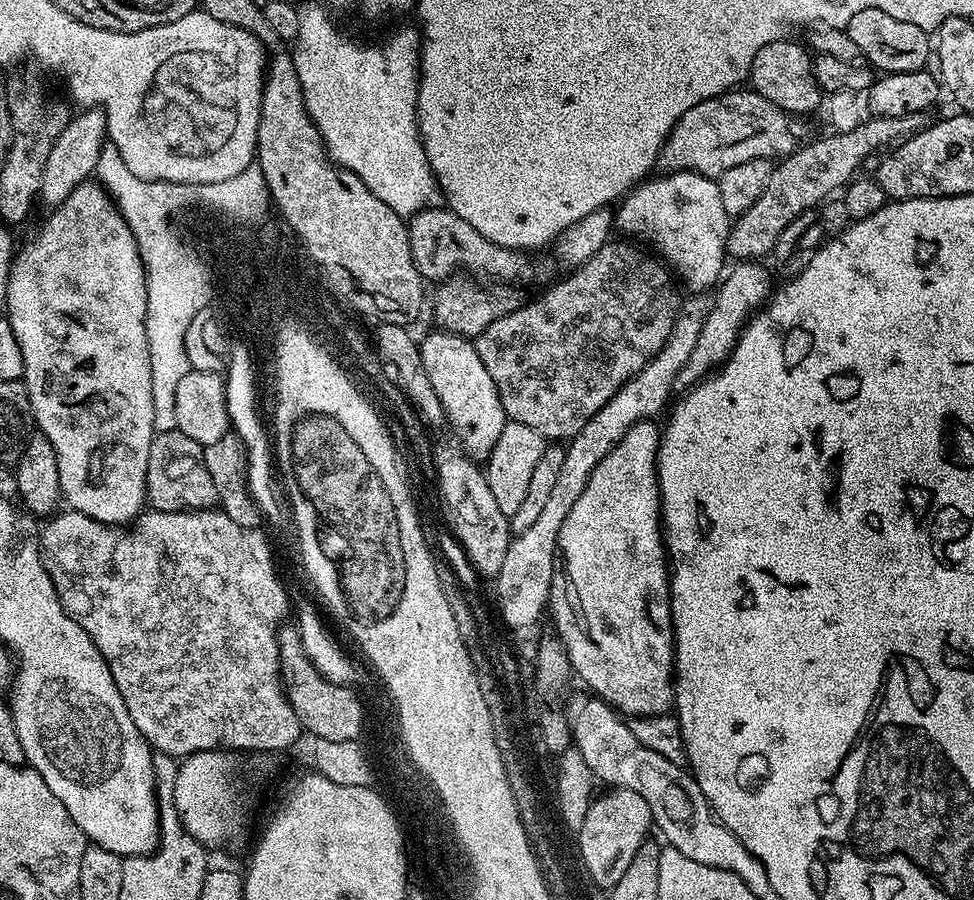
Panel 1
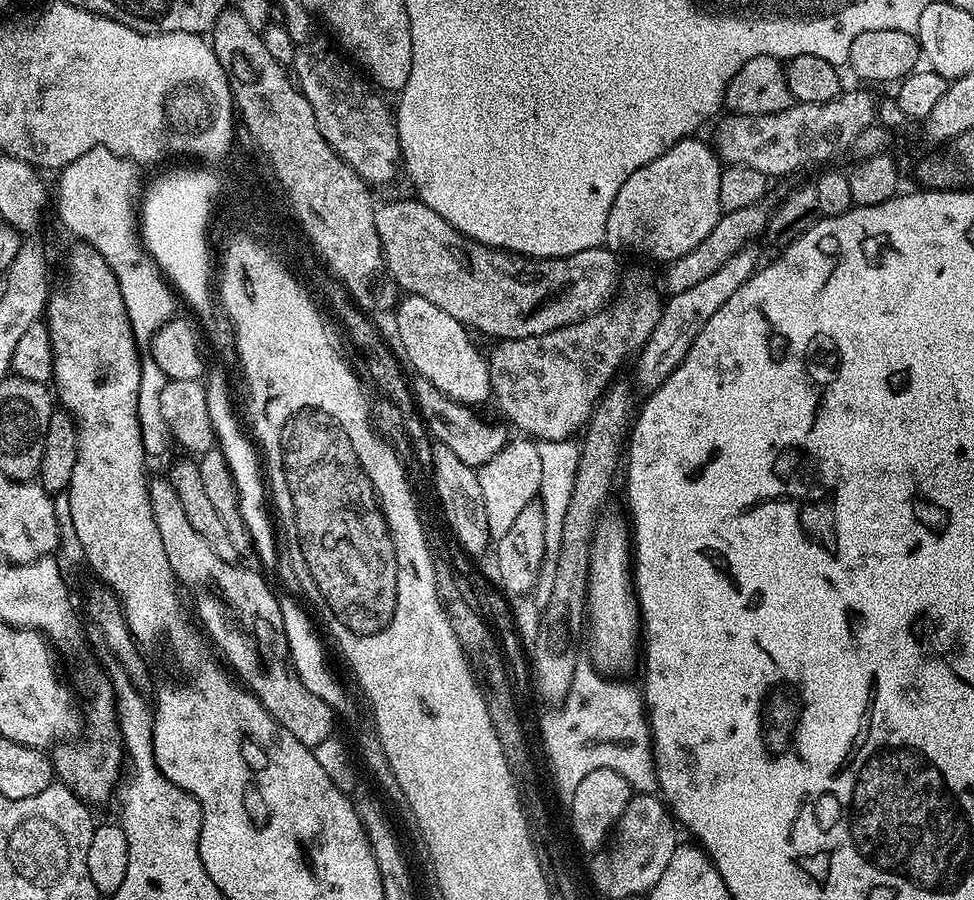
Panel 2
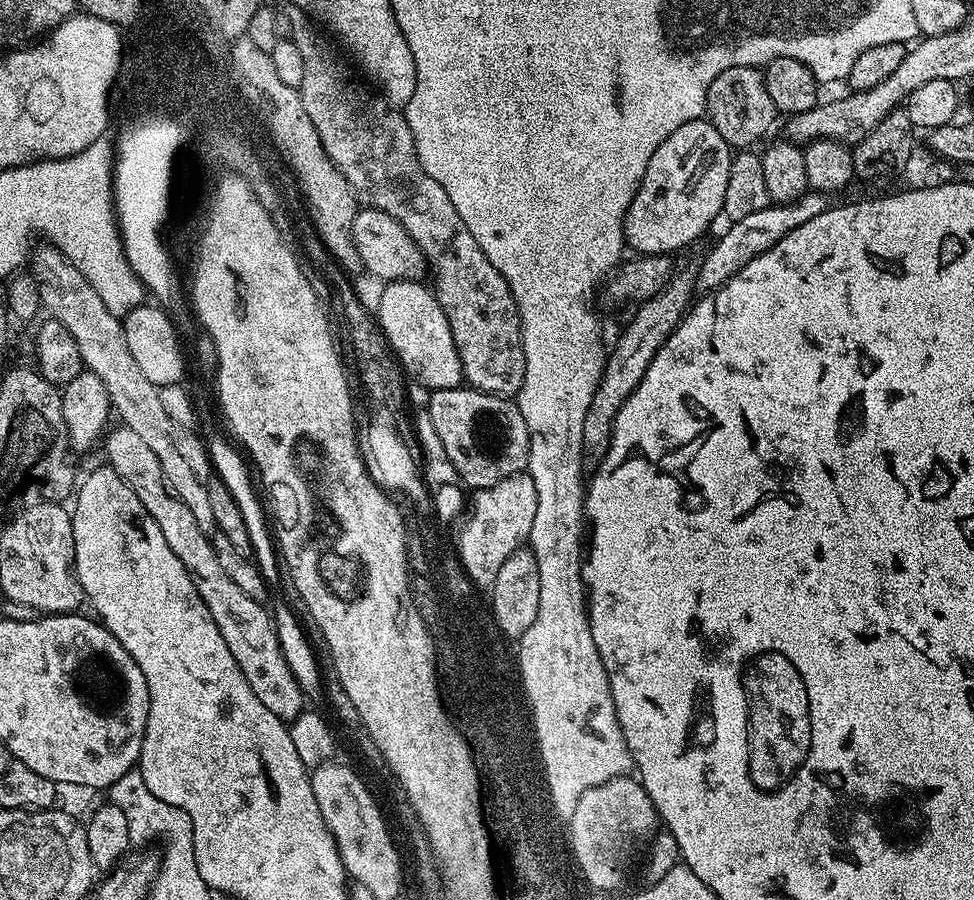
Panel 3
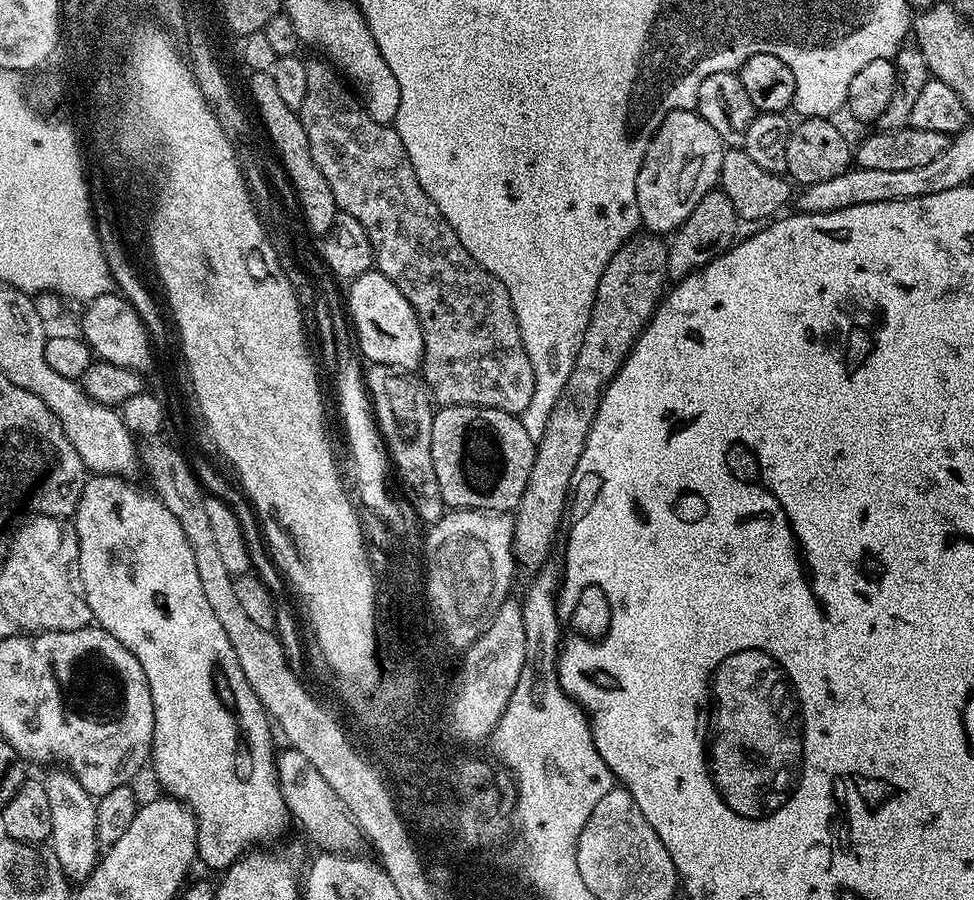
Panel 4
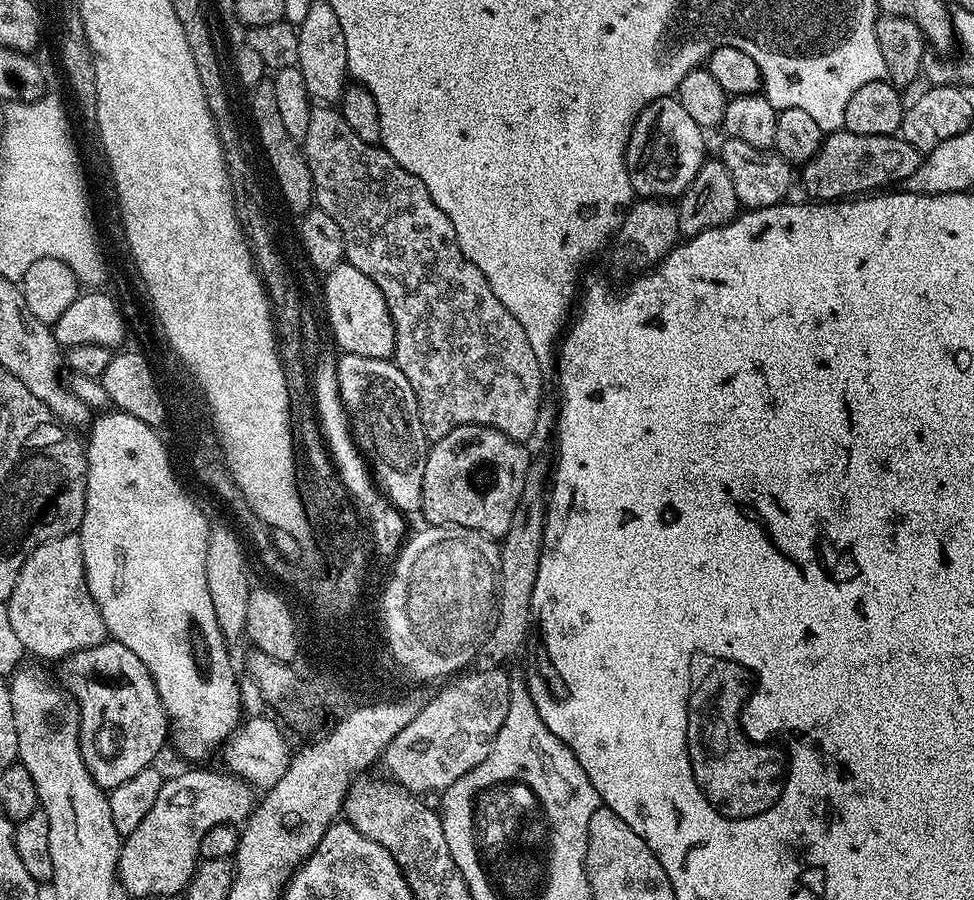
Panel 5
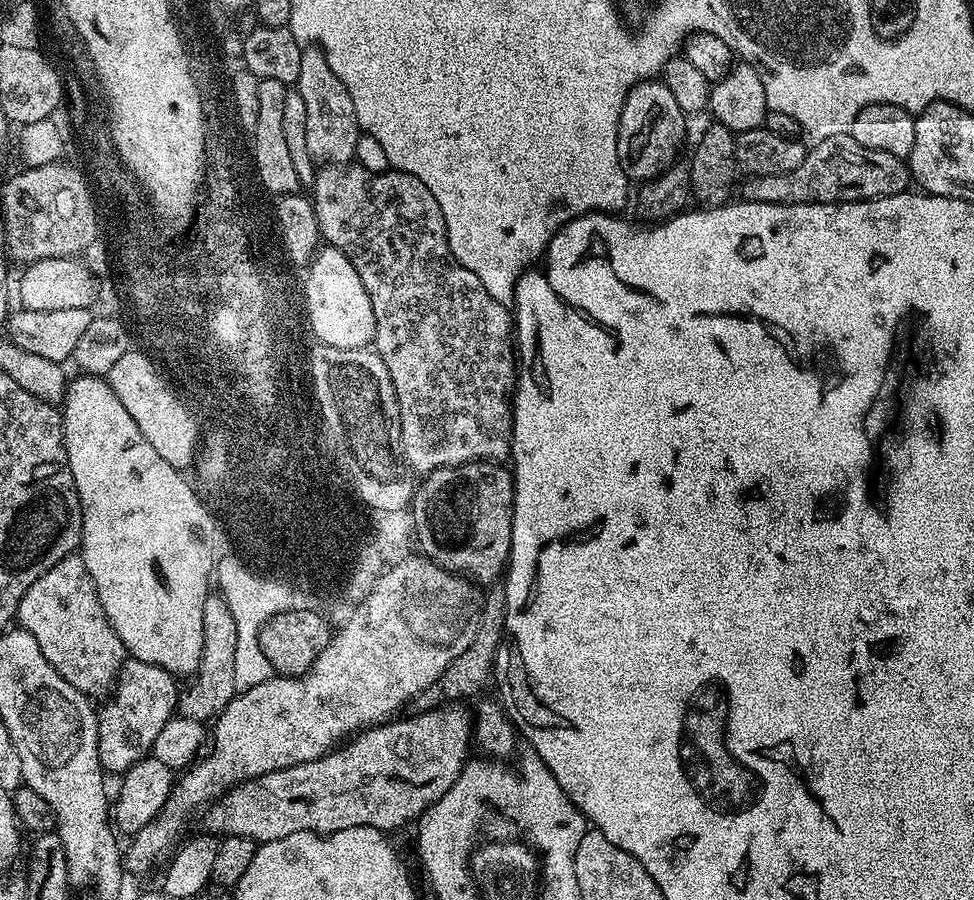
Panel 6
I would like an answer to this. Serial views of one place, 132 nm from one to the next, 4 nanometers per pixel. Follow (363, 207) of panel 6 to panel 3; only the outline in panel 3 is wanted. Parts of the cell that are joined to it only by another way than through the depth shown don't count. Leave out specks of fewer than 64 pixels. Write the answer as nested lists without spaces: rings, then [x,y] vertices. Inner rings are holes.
[[[288,2],[282,10],[290,18],[294,46],[298,46],[298,51],[302,53],[302,82],[298,89],[302,106],[306,106],[310,122],[314,122],[314,130],[318,130],[318,138],[322,138],[322,146],[330,156],[330,162],[334,162],[342,178],[350,182],[361,205],[377,208],[396,219],[422,250],[430,276],[432,272],[430,284],[436,293],[436,301],[446,314],[446,322],[450,322],[450,334],[454,338],[464,380],[479,392],[515,397],[526,374],[526,354],[522,346],[520,311],[506,278],[502,278],[486,254],[482,254],[478,242],[474,242],[474,234],[470,234],[470,230],[466,230],[466,222],[458,218],[458,210],[454,210],[454,202],[450,202],[446,190],[442,190],[442,186],[438,186],[438,182],[434,182],[434,178],[422,170],[422,162],[418,162],[418,154],[414,150],[407,115],[399,107],[389,104],[383,95],[375,91],[367,92],[344,69],[335,50],[316,33],[317,25],[304,9]]]

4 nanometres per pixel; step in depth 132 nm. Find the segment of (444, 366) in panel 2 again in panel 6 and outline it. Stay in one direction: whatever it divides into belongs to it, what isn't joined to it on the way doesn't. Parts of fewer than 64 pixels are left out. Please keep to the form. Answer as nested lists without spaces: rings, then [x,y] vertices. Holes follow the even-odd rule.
[[[324,246],[319,249],[306,268],[308,277],[302,280],[303,307],[306,309],[306,324],[321,344],[338,346],[339,348],[367,348],[373,343],[376,335],[374,310],[370,306],[370,294],[366,294],[366,286],[362,286],[362,278],[358,278],[358,270],[338,249]]]

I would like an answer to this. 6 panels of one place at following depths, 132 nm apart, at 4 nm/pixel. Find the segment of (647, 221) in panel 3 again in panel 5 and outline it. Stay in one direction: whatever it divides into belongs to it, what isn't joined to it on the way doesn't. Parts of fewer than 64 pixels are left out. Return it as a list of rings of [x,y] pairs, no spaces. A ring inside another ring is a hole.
[[[675,95],[663,96],[654,102],[650,102],[642,110],[642,114],[636,119],[636,125],[632,127],[632,133],[628,139],[628,149],[624,155],[624,164],[628,168],[630,174],[630,186],[633,193],[640,198],[679,198],[684,195],[684,192],[690,186],[690,182],[694,182],[694,176],[698,174],[698,170],[704,165],[706,153],[704,153],[704,136],[706,136],[705,129],[698,126],[698,122],[694,122],[694,118],[690,118],[690,114],[686,114],[686,110],[681,106],[680,101],[676,99]]]

